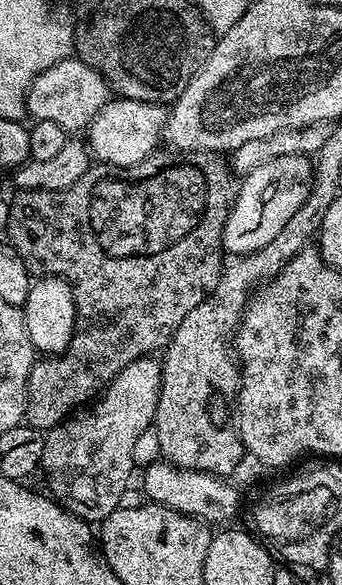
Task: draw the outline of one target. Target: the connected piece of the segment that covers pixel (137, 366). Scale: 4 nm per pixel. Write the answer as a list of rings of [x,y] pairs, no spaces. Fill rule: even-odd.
[[[154,356],[141,357],[121,370],[94,404],[46,434],[42,472],[47,472],[52,483],[60,485],[75,500],[69,508],[84,521],[101,523],[124,504],[123,492],[131,477],[131,456],[139,436],[152,428],[162,378],[162,364]]]

